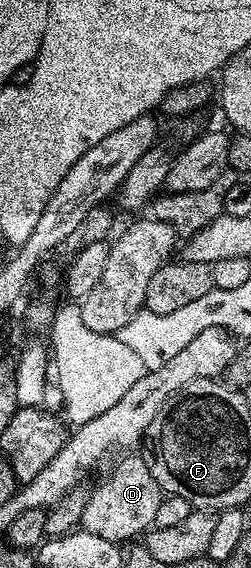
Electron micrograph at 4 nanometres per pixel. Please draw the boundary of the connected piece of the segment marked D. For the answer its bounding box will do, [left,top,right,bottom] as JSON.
[82,453,164,545]

